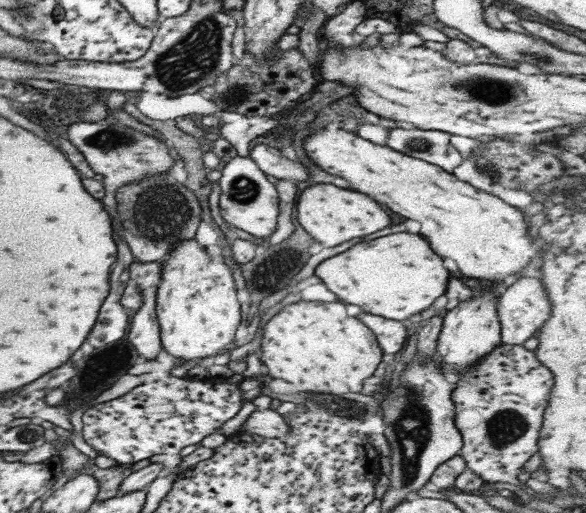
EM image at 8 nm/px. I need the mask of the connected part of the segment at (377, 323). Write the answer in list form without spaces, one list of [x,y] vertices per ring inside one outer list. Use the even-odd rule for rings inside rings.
[[[364,311],[357,318],[375,334],[383,354],[396,354],[408,340],[406,326],[400,321],[388,320]]]

